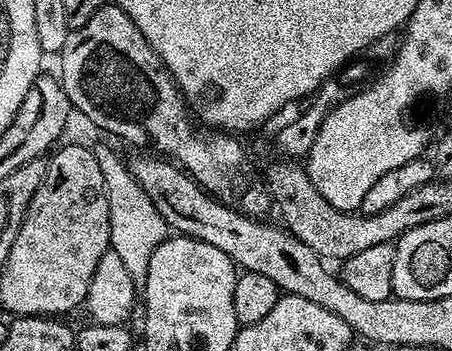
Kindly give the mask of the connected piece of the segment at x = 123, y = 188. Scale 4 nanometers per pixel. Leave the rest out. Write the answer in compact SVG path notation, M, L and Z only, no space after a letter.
M93 144L93 155L99 161L99 170L103 175L103 184L107 190L108 218L109 218L109 243L127 268L131 276L133 286L133 299L131 312L129 313L129 328L136 335L144 335L147 326L146 284L147 268L150 267L150 258L155 248L169 236L166 221L159 215L147 196L146 190L131 176L128 165L123 158L105 144Z

